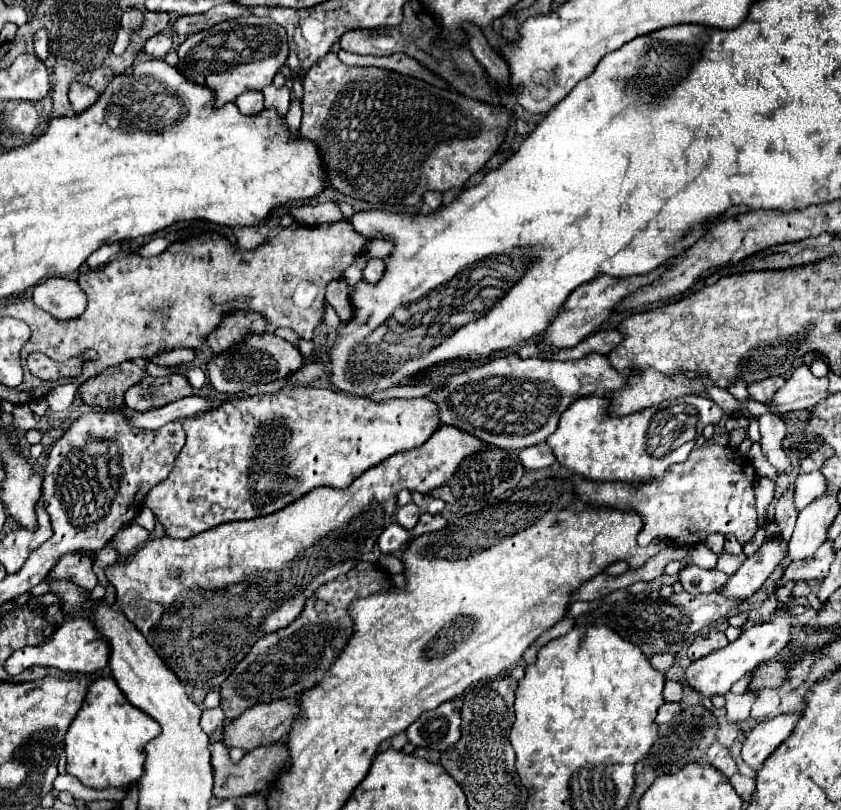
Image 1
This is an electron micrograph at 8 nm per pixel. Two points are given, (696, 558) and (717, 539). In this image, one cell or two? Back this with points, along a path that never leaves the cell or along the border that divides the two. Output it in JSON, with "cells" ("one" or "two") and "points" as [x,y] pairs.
{"cells":"two","points":[[705,541],[706,546],[708,546],[710,550],[713,550],[713,552],[715,552],[718,555],[718,557]]}

